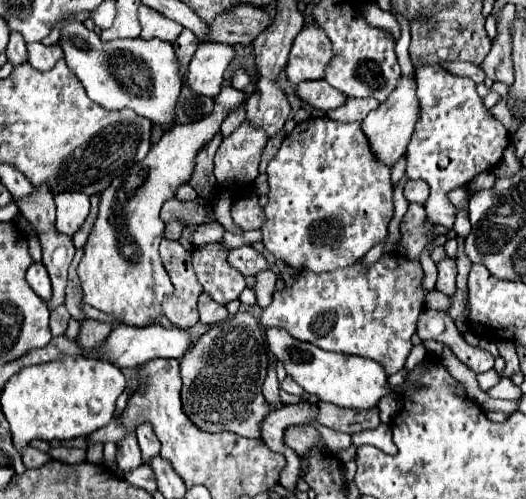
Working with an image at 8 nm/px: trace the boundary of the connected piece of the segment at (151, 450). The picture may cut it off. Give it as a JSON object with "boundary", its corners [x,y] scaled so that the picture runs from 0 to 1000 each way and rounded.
{"boundary":[[[272,850],[264,854],[260,866],[260,886],[264,886],[264,898],[268,898],[268,918],[272,918],[272,930],[283,930],[295,914],[302,914],[302,882],[295,878],[287,854]]]}

